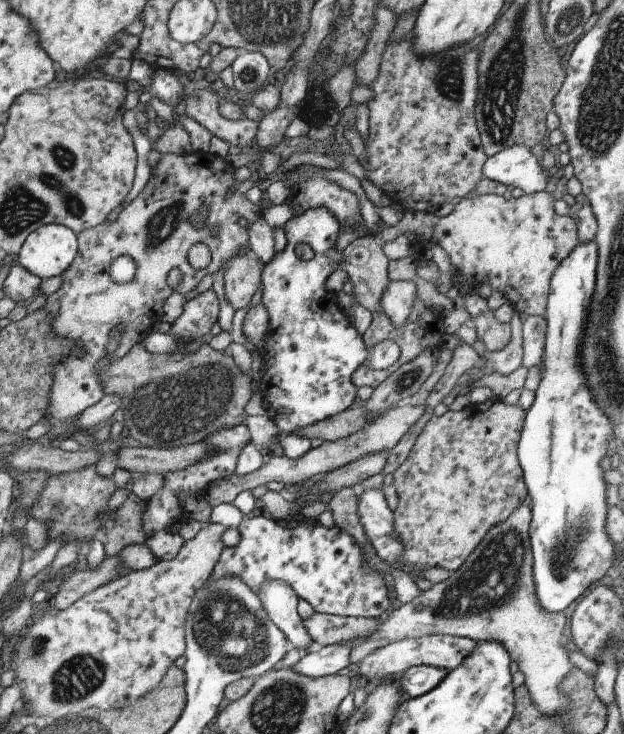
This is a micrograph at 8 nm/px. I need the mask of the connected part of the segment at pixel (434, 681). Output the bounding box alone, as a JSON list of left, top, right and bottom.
[395,665,448,699]

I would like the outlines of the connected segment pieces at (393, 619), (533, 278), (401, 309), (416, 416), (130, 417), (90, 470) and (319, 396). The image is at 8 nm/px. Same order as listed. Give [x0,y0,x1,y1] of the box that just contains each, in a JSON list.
[[364,501,577,716],[433,192,579,317],[380,280,417,326],[203,402,427,508],[100,341,252,447],[30,464,120,546],[257,206,400,432]]

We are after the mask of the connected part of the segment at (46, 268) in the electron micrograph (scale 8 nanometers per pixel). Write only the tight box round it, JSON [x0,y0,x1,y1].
[18,223,77,279]

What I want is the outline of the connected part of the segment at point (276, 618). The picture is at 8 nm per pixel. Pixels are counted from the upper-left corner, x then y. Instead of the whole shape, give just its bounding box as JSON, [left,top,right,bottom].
[258,580,313,654]

